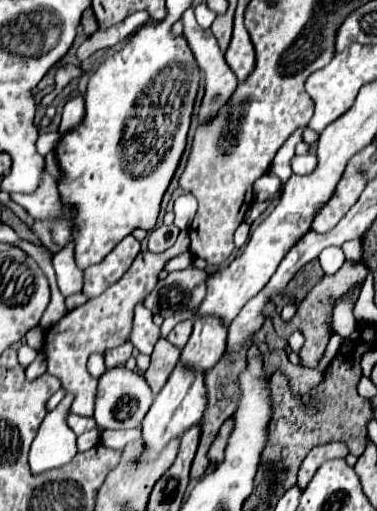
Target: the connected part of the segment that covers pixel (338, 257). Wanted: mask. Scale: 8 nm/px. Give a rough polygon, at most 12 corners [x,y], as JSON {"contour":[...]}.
{"contour":[[341,247],[325,248],[319,256],[327,276],[346,261]]}

